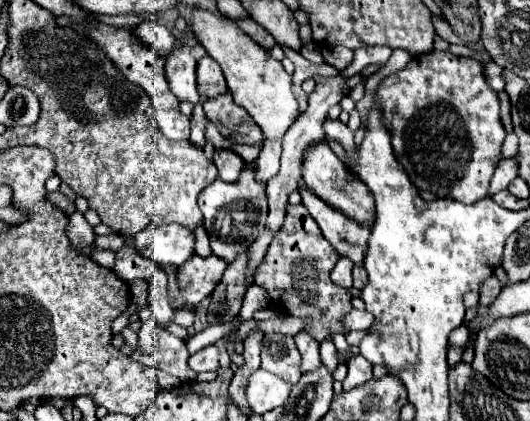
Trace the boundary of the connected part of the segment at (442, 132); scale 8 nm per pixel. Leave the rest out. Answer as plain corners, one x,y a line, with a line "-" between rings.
432,50
414,56
404,70
380,82
378,98
382,102
384,124
392,134
396,160
402,164
416,188
430,190
440,198
454,198
462,204
476,204
488,196
490,178
502,160
506,130
500,122
498,92
486,82
482,62
468,56
456,56
450,50

